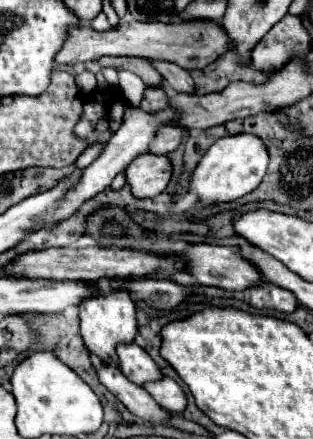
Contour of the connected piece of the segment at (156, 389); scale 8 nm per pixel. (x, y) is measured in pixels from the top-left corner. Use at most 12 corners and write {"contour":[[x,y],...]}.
{"contour":[[170,377],[144,383],[162,409],[182,413],[184,391]]}

